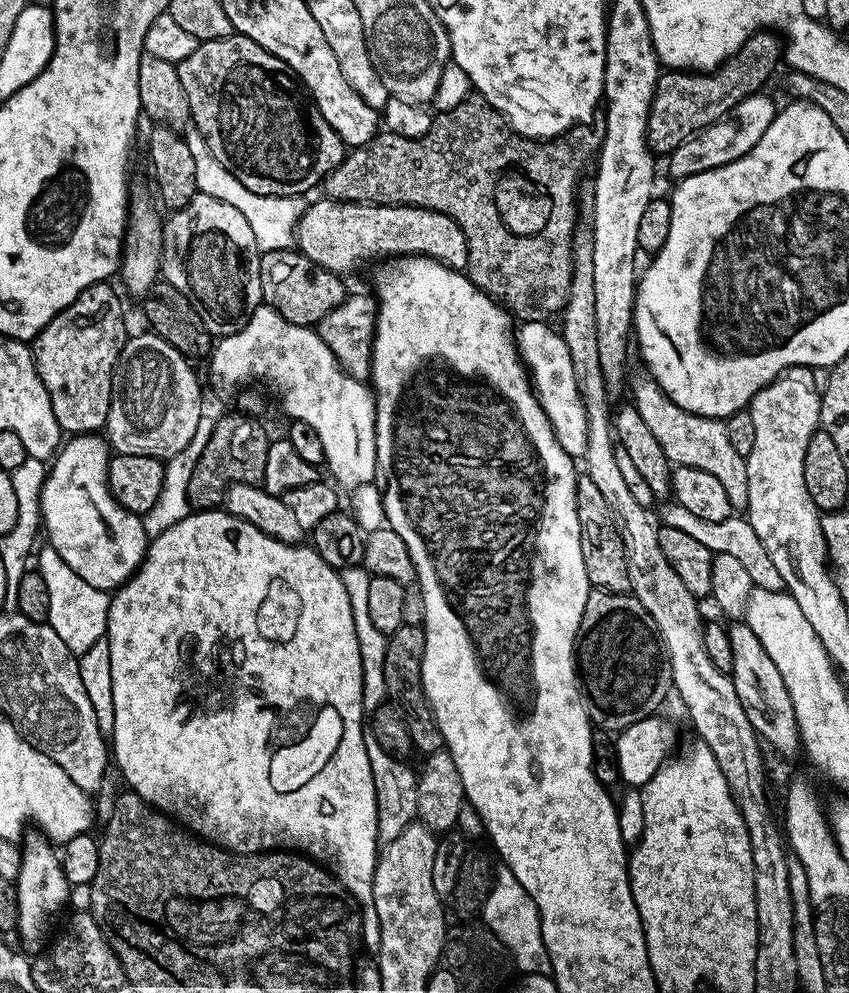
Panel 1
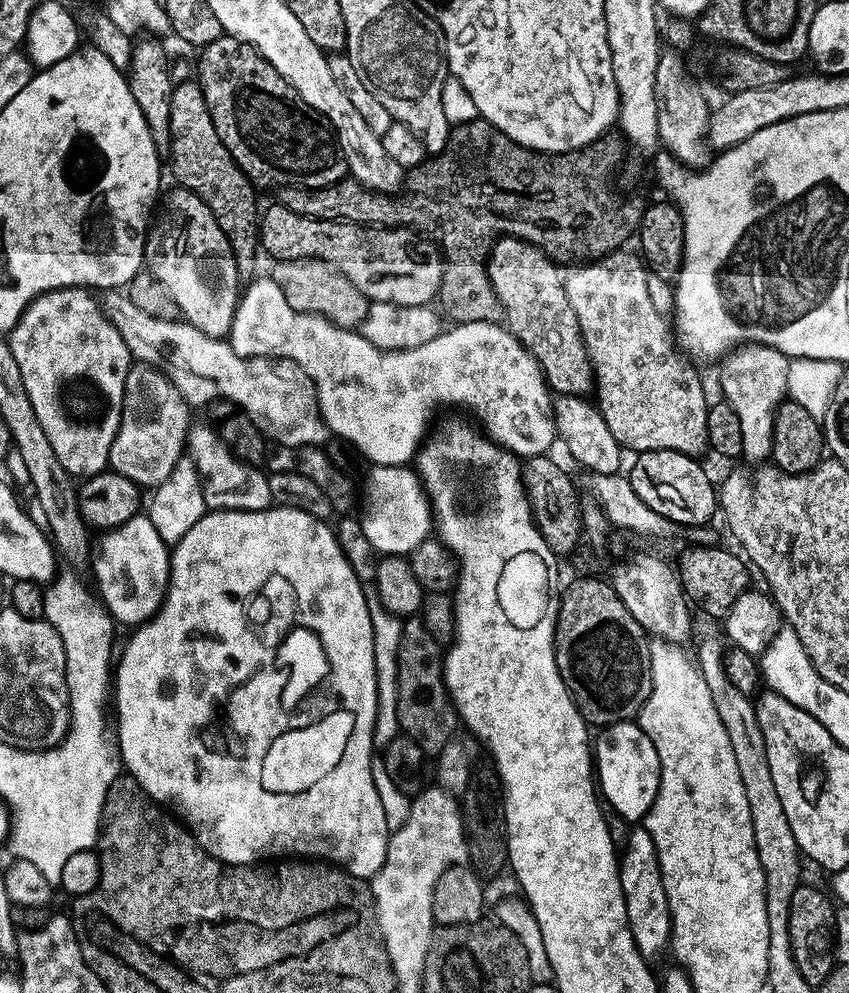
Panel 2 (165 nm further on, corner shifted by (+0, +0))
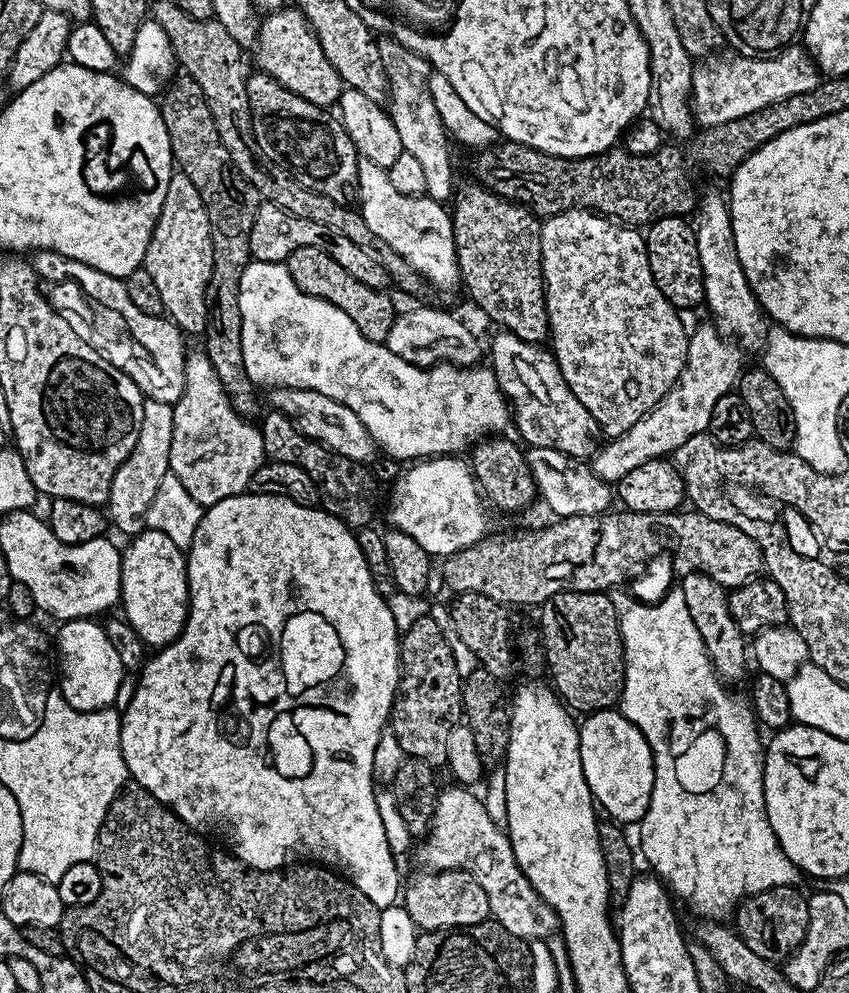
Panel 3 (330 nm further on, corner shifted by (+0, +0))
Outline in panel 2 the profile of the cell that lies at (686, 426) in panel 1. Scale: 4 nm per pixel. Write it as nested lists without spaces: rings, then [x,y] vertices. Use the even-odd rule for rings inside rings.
[[[617,250],[611,252],[608,256],[601,256],[593,259],[591,262],[580,262],[563,273],[564,289],[566,298],[570,298],[570,306],[574,306],[574,314],[578,316],[578,326],[584,339],[584,345],[588,351],[588,357],[592,359],[592,374],[594,377],[594,400],[598,405],[602,418],[606,426],[610,426],[610,434],[620,443],[621,449],[628,450],[633,448],[633,453],[639,454],[649,452],[650,450],[678,450],[689,454],[700,454],[705,451],[708,443],[708,431],[706,430],[706,418],[710,407],[710,399],[704,393],[704,384],[700,381],[700,376],[691,368],[693,365],[686,359],[685,353],[678,347],[673,333],[670,331],[670,324],[664,321],[662,313],[656,309],[656,304],[652,301],[652,292],[648,289],[648,280],[650,273],[641,257],[633,254],[631,256],[628,250]]]

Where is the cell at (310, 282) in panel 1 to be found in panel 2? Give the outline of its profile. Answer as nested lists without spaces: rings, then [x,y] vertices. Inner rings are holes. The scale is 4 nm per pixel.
[[[277,260],[271,265],[270,278],[286,294],[286,302],[294,306],[294,310],[320,316],[323,320],[329,320],[334,326],[349,330],[359,329],[361,322],[366,318],[366,310],[369,306],[368,297],[346,278],[334,266],[330,266],[324,260]]]

